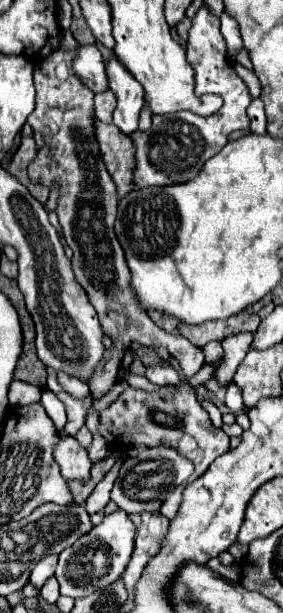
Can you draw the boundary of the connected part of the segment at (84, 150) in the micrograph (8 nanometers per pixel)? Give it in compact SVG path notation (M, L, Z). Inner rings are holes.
M56 50L54 54L50 54L42 64L36 66L34 70L34 86L36 86L36 110L28 116L28 124L34 130L34 140L36 140L36 158L32 160L32 164L28 166L28 176L34 184L44 184L48 188L58 186L60 194L58 194L58 206L56 206L56 214L62 226L62 234L66 244L72 248L74 256L72 256L72 270L74 276L78 280L78 284L84 288L84 292L88 294L90 304L96 308L102 332L112 338L112 348L104 352L104 360L100 360L100 368L96 368L96 372L88 378L88 386L90 386L90 394L92 398L102 398L116 382L116 374L118 374L118 366L122 362L124 350L132 344L138 342L142 346L152 346L152 344L160 344L166 346L168 352L178 360L182 374L186 380L190 380L204 364L204 352L196 346L192 346L186 338L178 336L178 334L168 334L162 328L158 328L148 314L144 312L144 308L140 308L140 304L136 304L136 292L132 292L132 284L130 284L130 272L128 272L128 264L122 252L122 246L114 234L114 218L116 218L116 186L100 158L100 150L98 150L98 142L94 138L94 92L90 88L86 88L82 82L78 82L78 76L72 72L72 60L76 58L76 50Z

